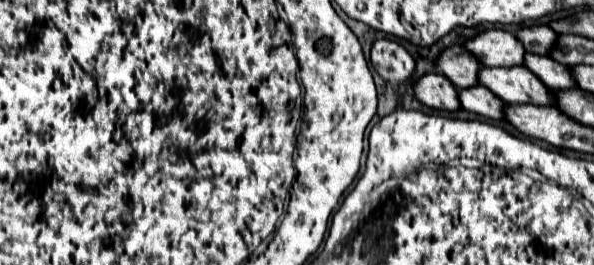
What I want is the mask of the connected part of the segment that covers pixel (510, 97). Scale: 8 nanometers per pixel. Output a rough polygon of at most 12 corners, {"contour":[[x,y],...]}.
{"contour":[[483,67],[479,83],[505,103],[555,105],[527,67]]}

